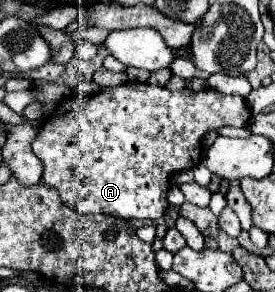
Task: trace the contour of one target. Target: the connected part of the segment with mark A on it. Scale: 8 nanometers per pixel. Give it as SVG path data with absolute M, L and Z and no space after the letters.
M124 83L106 87L100 95L80 95L58 105L58 113L44 121L34 139L34 155L44 165L42 183L56 187L60 199L80 213L108 213L124 219L156 221L164 215L168 201L168 181L176 171L192 169L202 159L200 139L224 125L246 127L252 113L246 101L238 95L224 95L216 89L204 91L170 91L166 87L152 87L146 83Z

